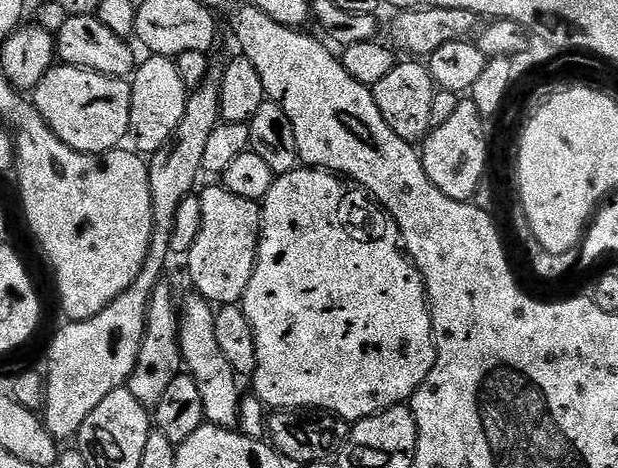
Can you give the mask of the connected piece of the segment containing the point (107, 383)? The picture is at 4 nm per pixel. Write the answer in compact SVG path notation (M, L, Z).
M210 67L207 79L189 92L189 101L183 110L183 122L179 122L175 134L150 157L148 165L153 228L151 245L148 246L138 278L91 319L66 323L67 326L54 336L49 346L43 419L48 432L58 440L76 437L88 414L109 394L124 387L134 372L145 337L150 298L162 281L167 260L172 255L170 242L175 213L183 198L194 191L197 176L201 174L203 150L211 138L211 130L222 123L219 106L221 74L220 67Z

